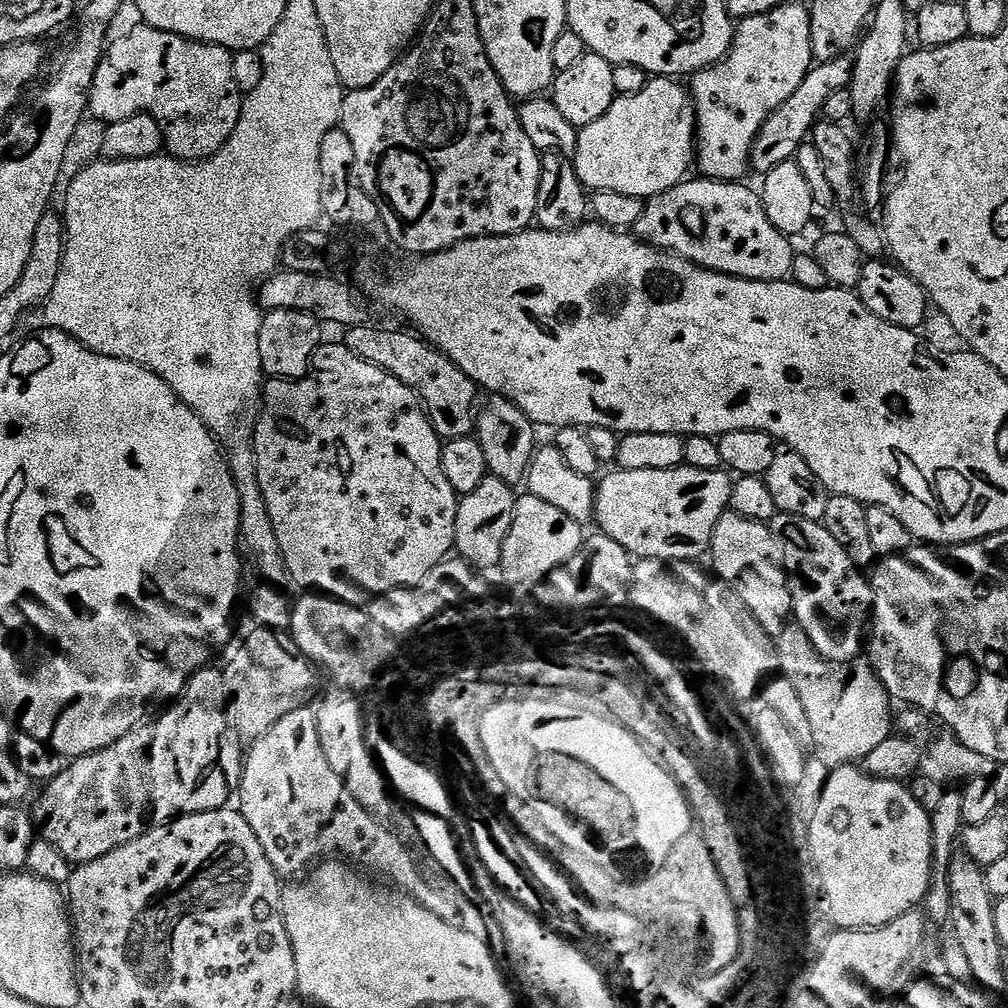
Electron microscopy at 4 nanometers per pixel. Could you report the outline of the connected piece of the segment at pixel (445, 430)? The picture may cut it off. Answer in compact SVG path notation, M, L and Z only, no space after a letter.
M371 323L359 324L343 333L342 343L350 350L350 354L358 354L358 358L394 374L402 386L406 386L418 397L428 421L445 441L473 435L478 411L476 383L419 335L411 331L383 332L380 328L372 327Z

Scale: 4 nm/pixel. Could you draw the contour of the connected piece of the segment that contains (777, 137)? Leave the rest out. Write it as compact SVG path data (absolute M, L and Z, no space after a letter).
M851 55L838 58L829 64L816 64L808 71L806 78L802 78L802 86L766 118L762 130L754 138L752 147L752 159L750 161L751 171L763 174L774 170L774 166L782 166L782 162L793 159L796 151L811 137L812 128L817 120L821 119L826 101L830 94L838 94L838 90L847 88L852 83L852 62Z

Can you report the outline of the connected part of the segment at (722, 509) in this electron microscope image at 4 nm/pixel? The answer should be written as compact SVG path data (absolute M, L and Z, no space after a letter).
M681 466L671 468L670 470L615 470L604 481L596 484L596 514L595 523L600 523L599 531L603 535L614 538L614 542L618 542L618 546L622 546L628 551L628 555L633 558L651 558L653 560L662 560L665 562L696 562L701 558L700 555L707 553L712 546L712 535L716 529L716 524L724 517L725 512L729 511L732 502L732 485L733 477L724 470L698 470L697 468L689 468Z

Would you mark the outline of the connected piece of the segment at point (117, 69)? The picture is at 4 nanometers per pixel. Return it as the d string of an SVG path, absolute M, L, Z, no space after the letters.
M139 27L130 29L117 40L115 37L105 47L98 70L92 75L92 90L88 93L91 115L113 124L122 118L147 112L160 124L167 155L175 156L177 160L205 160L227 142L238 126L242 93L234 82L233 53L222 46L199 44L196 40L157 28Z

